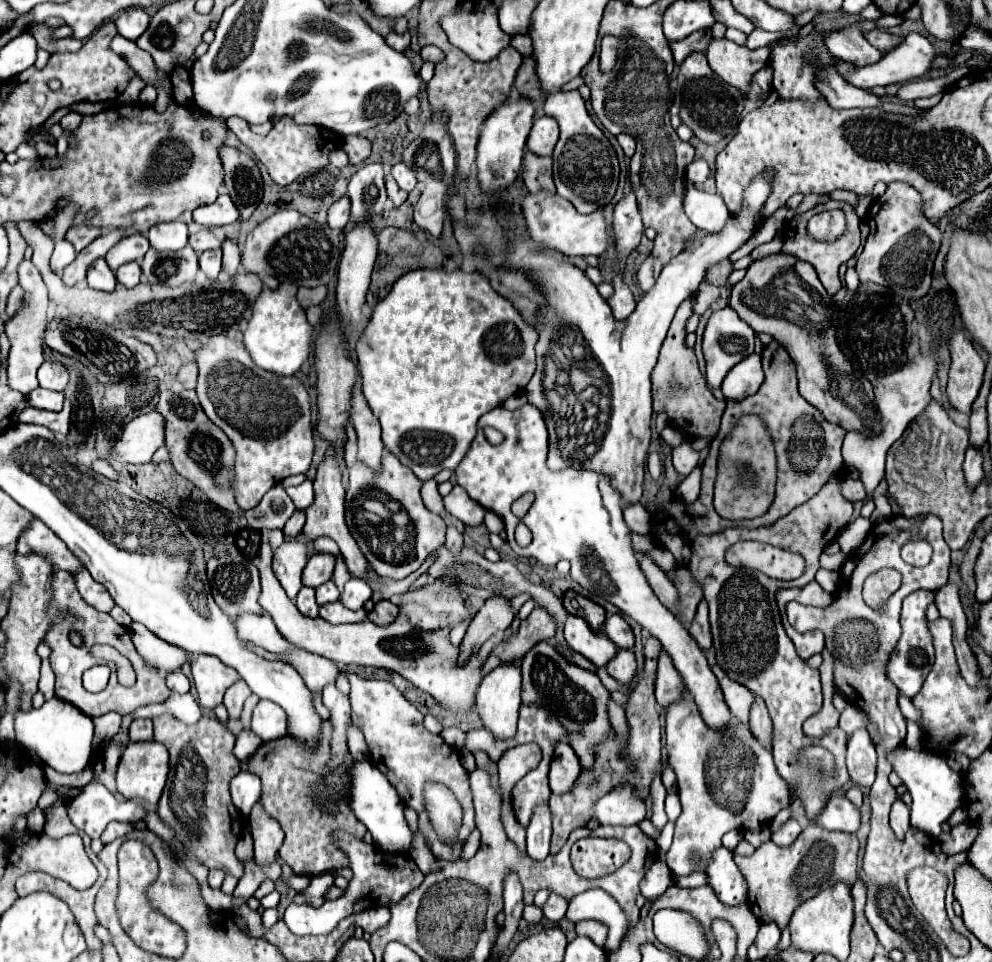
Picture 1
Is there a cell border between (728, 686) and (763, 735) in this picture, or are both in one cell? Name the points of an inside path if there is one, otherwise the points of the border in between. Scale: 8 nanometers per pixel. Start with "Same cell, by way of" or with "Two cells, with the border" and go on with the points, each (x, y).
Two cells, with the border (748, 726), (751, 714), (751, 707), (753, 707), (754, 705), (756, 696)

